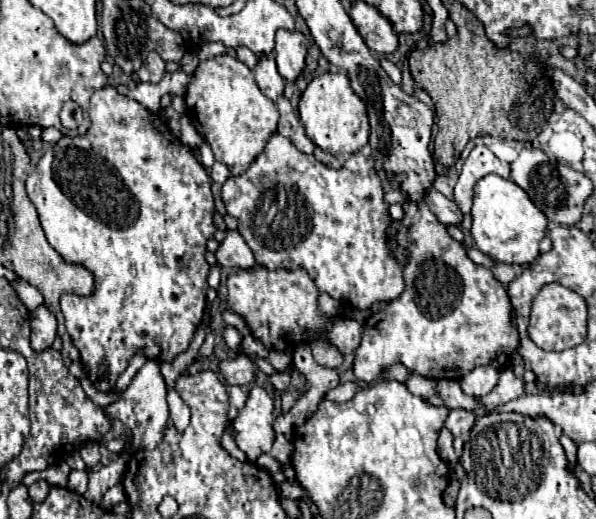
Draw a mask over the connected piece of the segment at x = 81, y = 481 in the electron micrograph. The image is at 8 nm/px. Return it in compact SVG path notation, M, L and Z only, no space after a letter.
M72 471L68 477L68 489L82 495L86 487L88 487L88 471Z

